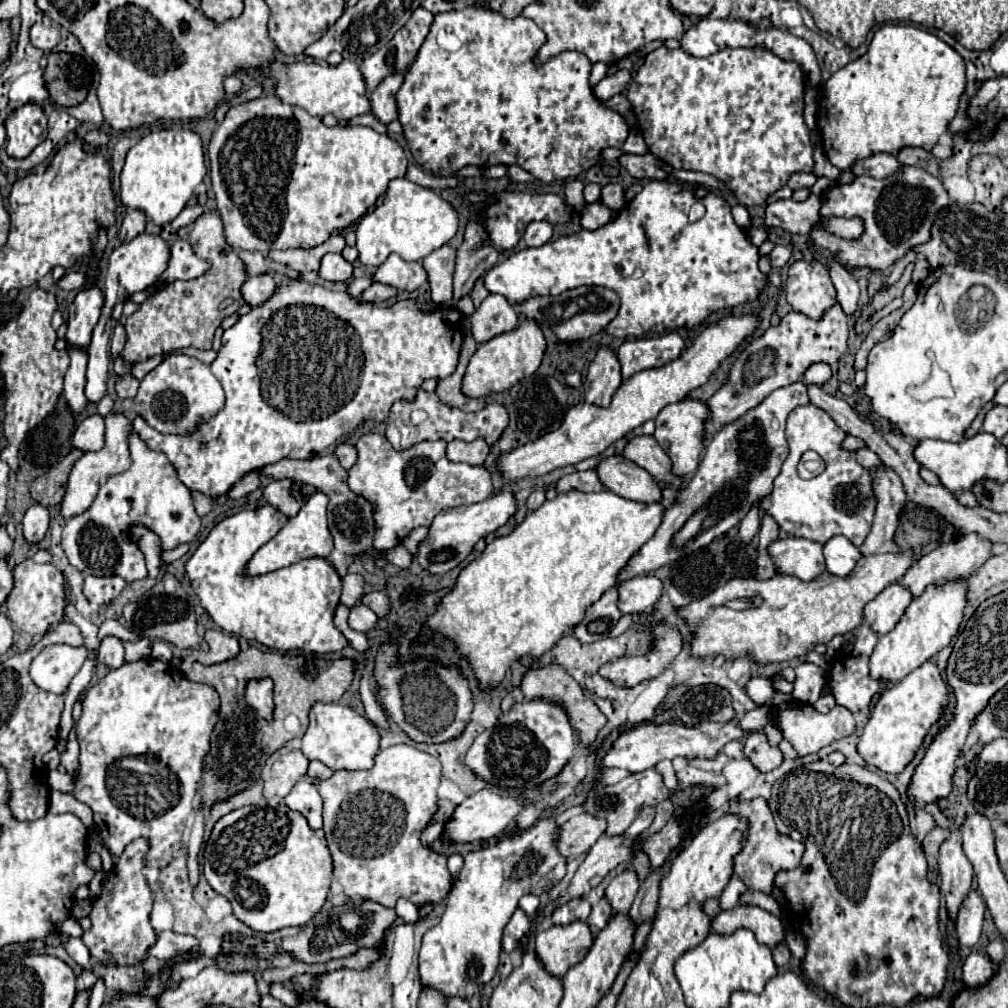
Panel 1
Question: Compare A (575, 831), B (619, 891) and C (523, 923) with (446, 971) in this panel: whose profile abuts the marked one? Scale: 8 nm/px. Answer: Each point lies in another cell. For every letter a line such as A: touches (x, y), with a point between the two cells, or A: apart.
A: touches (556, 845)
B: apart
C: touches (504, 927)

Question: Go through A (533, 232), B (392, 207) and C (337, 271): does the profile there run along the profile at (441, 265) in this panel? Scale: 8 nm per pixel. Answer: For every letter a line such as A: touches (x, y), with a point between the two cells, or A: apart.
A: apart
B: touches (434, 250)
C: apart

